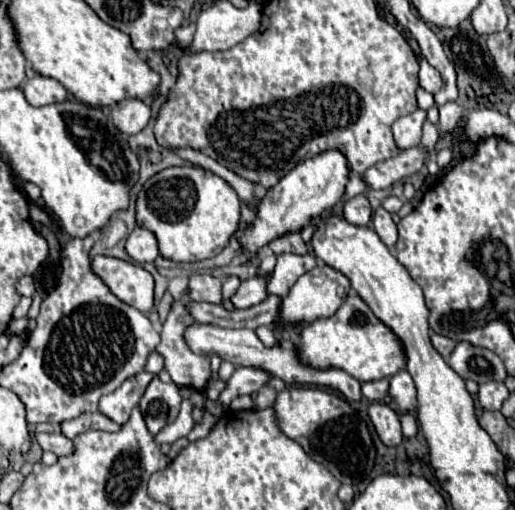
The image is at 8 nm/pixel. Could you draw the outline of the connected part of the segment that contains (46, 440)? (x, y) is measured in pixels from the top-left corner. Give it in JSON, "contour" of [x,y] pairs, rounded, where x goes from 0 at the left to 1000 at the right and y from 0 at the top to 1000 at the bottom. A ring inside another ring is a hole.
{"contour":[[[70,851],[70,863],[78,867],[82,882],[97,882],[109,894],[140,894],[148,886],[148,875],[136,859],[120,851]]]}

